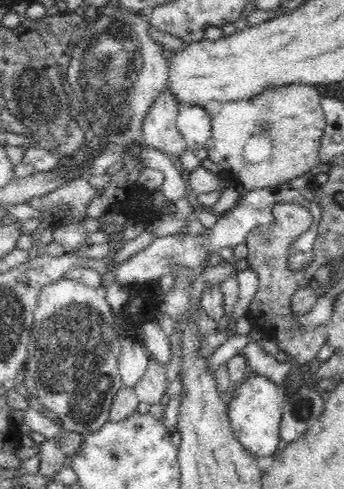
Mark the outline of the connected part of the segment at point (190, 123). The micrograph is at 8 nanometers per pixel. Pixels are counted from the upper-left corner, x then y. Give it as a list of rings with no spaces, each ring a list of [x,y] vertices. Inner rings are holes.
[[[202,106],[181,107],[176,122],[188,149],[204,147],[211,137],[211,116]]]

